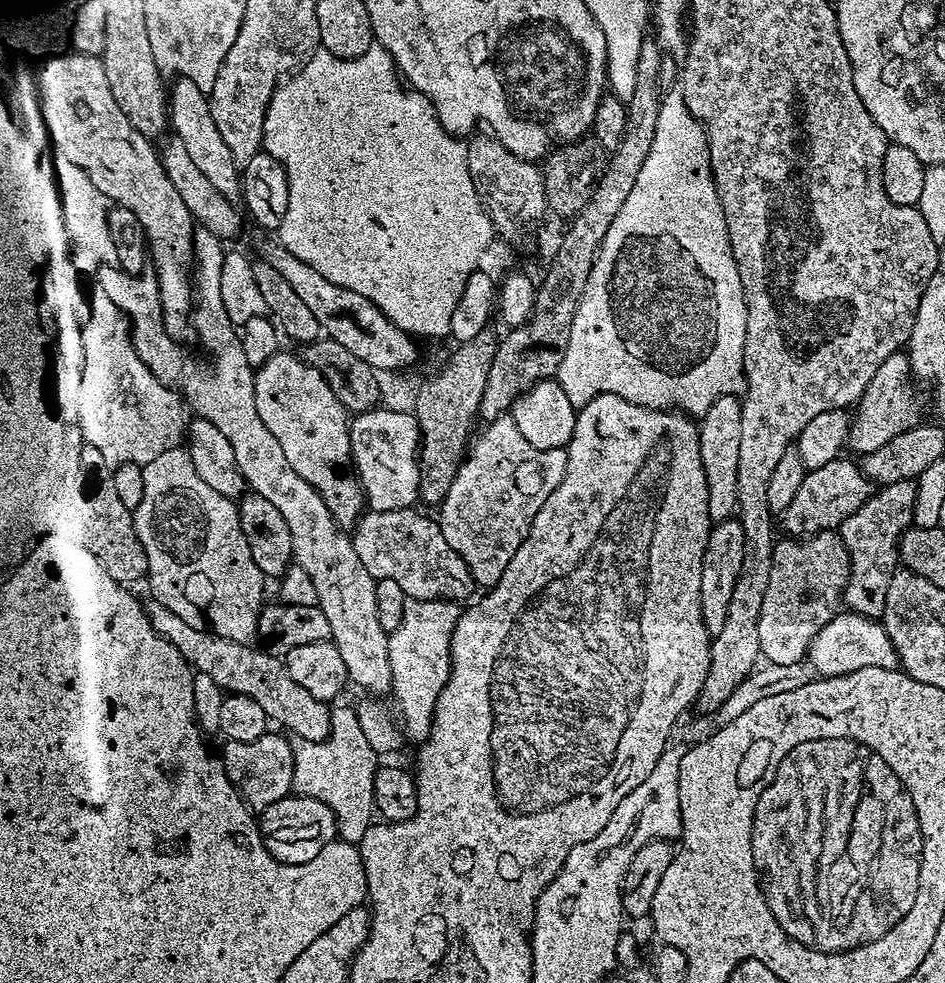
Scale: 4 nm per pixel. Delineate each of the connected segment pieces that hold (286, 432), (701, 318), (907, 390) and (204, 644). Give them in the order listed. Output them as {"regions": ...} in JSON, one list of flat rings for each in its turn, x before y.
{"regions":[[[282,350,256,372,256,409,258,418,266,422,266,430,270,430,274,438,278,438,278,446,282,446,282,451,286,453,286,462,290,462,294,471,301,478,306,478,306,482,310,482,314,490,318,490,337,525,355,525,366,508,364,490,355,475,347,476,340,472,340,468,347,465,349,467,352,459,350,416,342,402,338,402,334,390,330,390,330,386,324,381,324,375,314,370,314,366,307,364,299,355,291,356,288,350]],[[665,95,660,102,657,130,654,131,654,146,650,146,650,154,642,164,638,173,638,182,634,182,634,190,630,198,618,210,618,218,610,226,606,238,596,255,596,263,590,270,590,278,586,282,584,296,580,300,578,310,574,314,574,326,570,326,570,346,566,346,566,358,562,358,562,366,556,372,562,390,566,390,566,398,576,409,602,395,614,395,620,400,637,404,643,408,657,410,679,410,692,418,699,418,710,410,710,406,723,396,736,396,743,393,744,382,744,343,746,342,746,302,740,289,738,266,732,257,732,247,728,241,726,218,722,214,722,206,718,202,716,187,712,181,712,167,708,153,708,139,704,127,690,114,683,95]],[[903,351,890,354,890,358,886,358,886,362,878,366,874,378,870,378,866,390,854,405,854,415,848,426,847,447,853,448,857,454,873,452,878,450,878,446,886,446,890,438,921,423,920,396,916,393,915,386,917,387,912,377,912,367,908,365,907,355]],[[154,598,147,601,146,611,150,617,150,624,154,626,158,635,166,638,170,646,179,650,182,658,187,664,191,664,196,672,214,678,214,682,218,682,218,686,224,689,225,693,254,698,254,702,258,702,258,706,266,710,269,721,273,725,281,724,276,726,293,737,310,742,322,742,331,736,332,713,329,705,314,698,314,694,310,694,302,686,298,686,298,682,290,678,290,670,283,659,272,656,259,647,252,648,256,646,239,644,216,636,204,628,190,626,190,622,178,618,174,610,162,606,162,602]]]}

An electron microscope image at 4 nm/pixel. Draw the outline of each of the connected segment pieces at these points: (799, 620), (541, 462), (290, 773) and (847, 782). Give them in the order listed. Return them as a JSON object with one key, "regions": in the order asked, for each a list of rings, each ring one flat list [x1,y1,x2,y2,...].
{"regions":[[[836,530,814,532,807,538,784,538,773,547,770,582,766,598,762,598,762,614,758,614,758,646,767,663,790,666,807,657,818,630,838,615,848,570,848,551]],[[508,414,485,423,483,427,475,433,454,482,443,504,439,505,438,521,446,542,469,568,474,584,484,587,484,590,491,590,498,578,502,578,506,566,510,566,510,558,514,558,518,546,522,546,538,510,542,510,546,498,550,498,558,482,562,482,562,474,566,474,568,454,562,448,538,450,530,446,530,442,522,438,522,430,518,430,518,426]],[[275,731,264,732,262,738,254,738,254,742,224,740,222,744,224,749,219,749,218,752,230,782,256,814,264,812,266,806,271,806,273,802,278,802,283,796,292,792,294,782,293,741,287,735]],[[818,738,814,742,802,742,798,746,794,746,794,750,790,750,790,754,786,754,786,758,782,758,782,762,776,767,774,775,765,783,762,794,756,803,754,818,752,819,752,846,750,851,752,861,760,878,760,886,764,890,764,901,770,906,772,917,780,923,782,930,790,939,806,945,807,948,816,948,820,952,849,952,855,948,860,948,863,944,869,944,878,938,882,938,882,934,886,934,894,925,902,922,902,918,906,918,910,906,914,906,914,898,918,895,918,870,922,862,922,834,916,821,914,802,910,798,908,791,904,789,904,783,897,778,894,770,890,770,890,766,886,766,886,762,882,762,882,758,877,752,871,752,864,744,859,744,846,738]]]}

